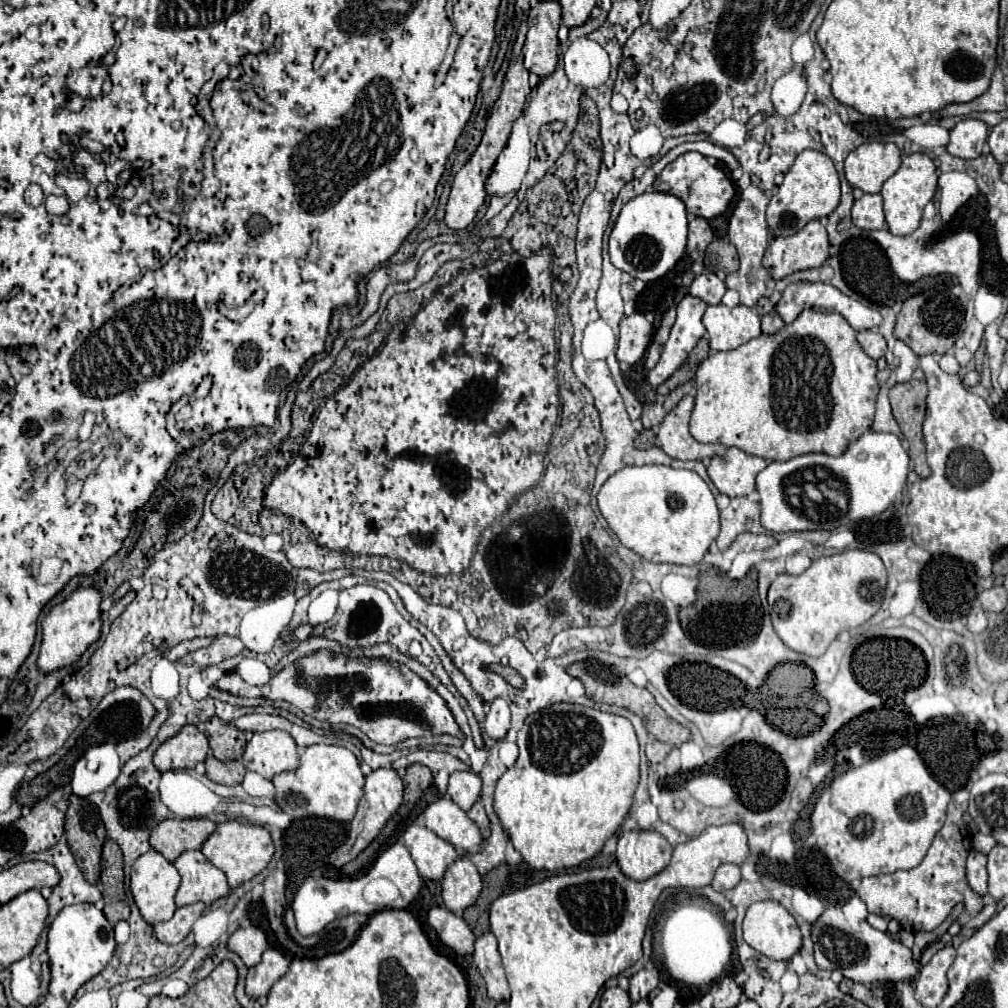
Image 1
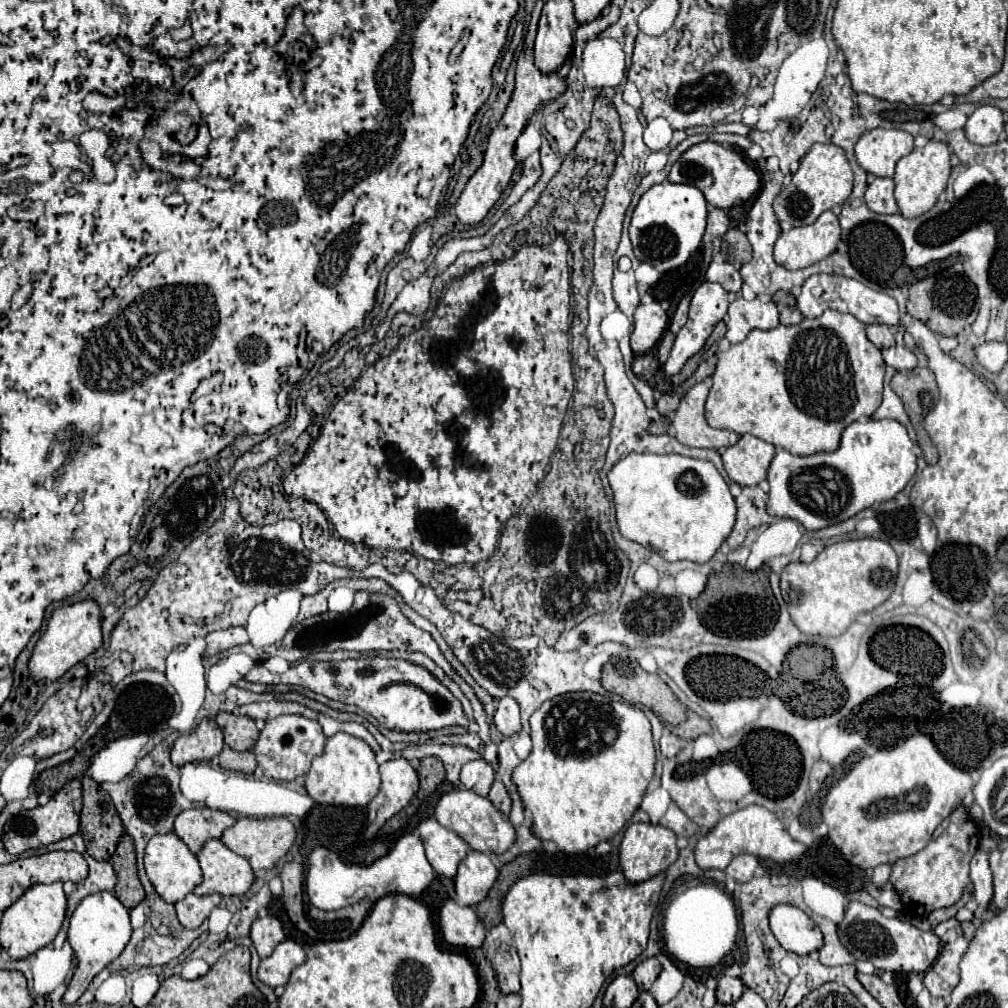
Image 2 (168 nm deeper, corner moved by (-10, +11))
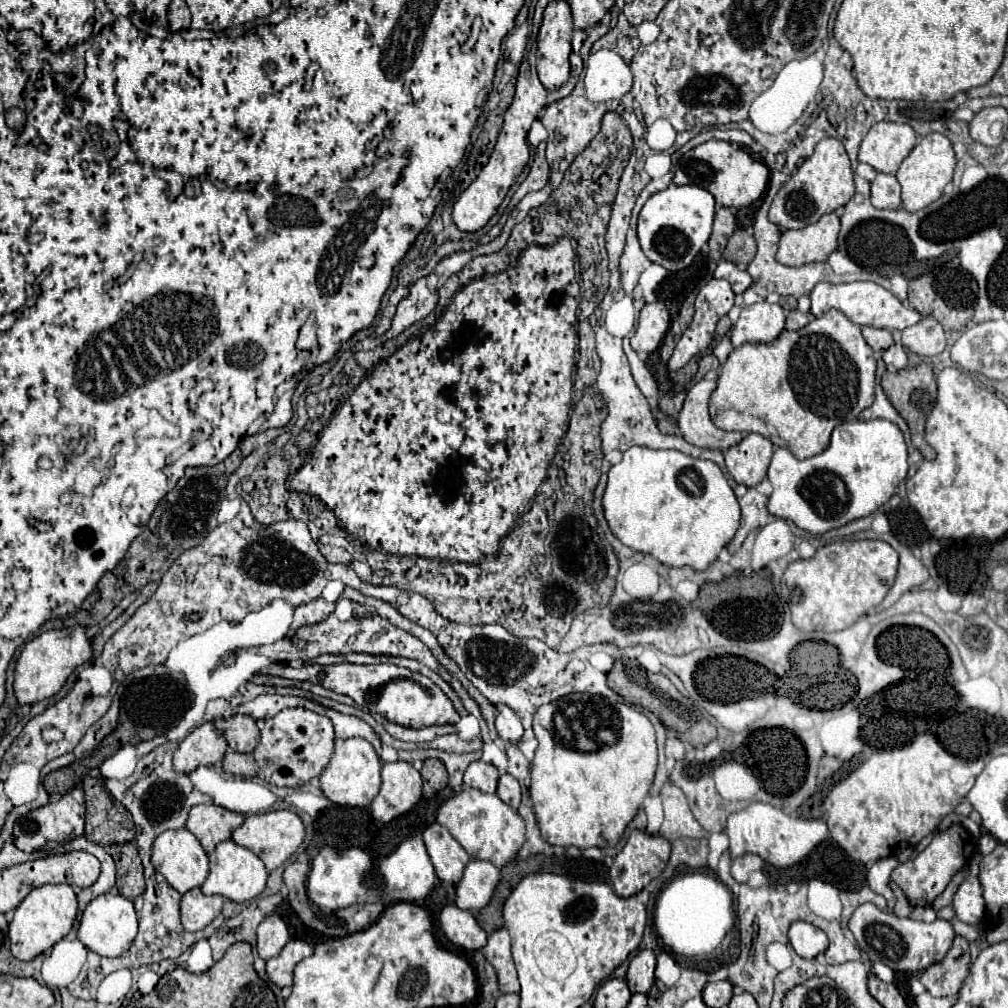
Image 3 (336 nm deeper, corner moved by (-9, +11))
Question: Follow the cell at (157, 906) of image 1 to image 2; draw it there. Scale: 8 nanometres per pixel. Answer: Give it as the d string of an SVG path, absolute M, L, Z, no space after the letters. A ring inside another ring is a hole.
M174 832L158 834L158 836L150 838L150 842L146 846L144 866L146 866L146 874L148 874L150 882L154 884L156 892L172 904L182 900L186 894L190 894L202 882L202 870L200 870L198 858L190 852L190 848Z

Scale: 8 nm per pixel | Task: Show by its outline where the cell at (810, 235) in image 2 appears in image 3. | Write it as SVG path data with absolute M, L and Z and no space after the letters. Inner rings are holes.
M829 212L819 222L805 226L803 230L785 230L781 234L777 260L785 266L803 266L827 260L837 248L839 228L839 216Z

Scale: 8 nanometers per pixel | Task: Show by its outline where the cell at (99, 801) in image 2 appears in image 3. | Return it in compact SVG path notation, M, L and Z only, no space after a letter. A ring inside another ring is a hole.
M89 770L83 778L83 792L87 802L85 814L85 838L99 844L123 844L135 838L135 826L131 814L117 800L111 800L109 790L105 788L105 778L101 772Z

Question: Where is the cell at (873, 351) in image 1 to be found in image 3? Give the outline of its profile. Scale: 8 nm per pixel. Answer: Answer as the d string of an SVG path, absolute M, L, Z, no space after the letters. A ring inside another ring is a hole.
M865 326L863 328L863 336L865 336L865 342L875 352L883 352L883 350L887 350L893 344L891 332L889 330L883 330L883 328L869 328L869 326Z

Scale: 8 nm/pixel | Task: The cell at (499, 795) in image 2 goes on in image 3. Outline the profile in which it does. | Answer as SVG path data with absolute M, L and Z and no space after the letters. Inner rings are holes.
M503 774L499 778L499 784L497 784L497 796L505 804L509 804L511 808L517 810L519 808L519 802L521 802L521 786L519 786L519 782L513 776Z

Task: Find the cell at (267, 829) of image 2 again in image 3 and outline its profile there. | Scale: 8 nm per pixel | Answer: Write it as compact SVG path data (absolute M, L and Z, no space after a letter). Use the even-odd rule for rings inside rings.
M271 810L271 812L247 816L245 822L233 830L233 836L231 836L231 840L237 846L243 846L243 848L251 850L255 856L259 856L263 860L263 864L267 866L267 870L279 868L299 848L303 838L305 838L303 822L291 810Z

